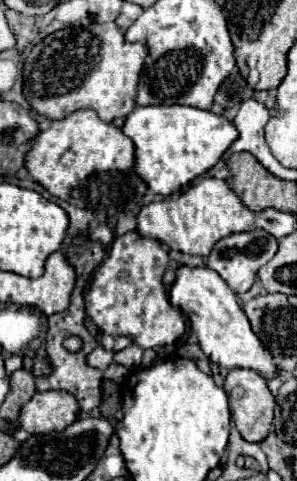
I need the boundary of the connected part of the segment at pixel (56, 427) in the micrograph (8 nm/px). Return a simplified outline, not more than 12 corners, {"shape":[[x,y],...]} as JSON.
{"shape":[[65,390],[35,392],[21,408],[29,434],[61,432],[79,416]]}

